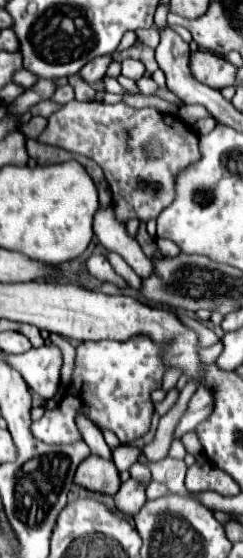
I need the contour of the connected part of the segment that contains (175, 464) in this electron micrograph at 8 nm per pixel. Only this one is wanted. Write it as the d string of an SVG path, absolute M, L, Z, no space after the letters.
M142 454L139 463L146 465L150 469L152 479L166 483L168 489L174 491L174 493L186 495L184 479L188 468L186 463L184 463L184 459L166 457L166 459L162 459L162 461L150 463L145 455Z

